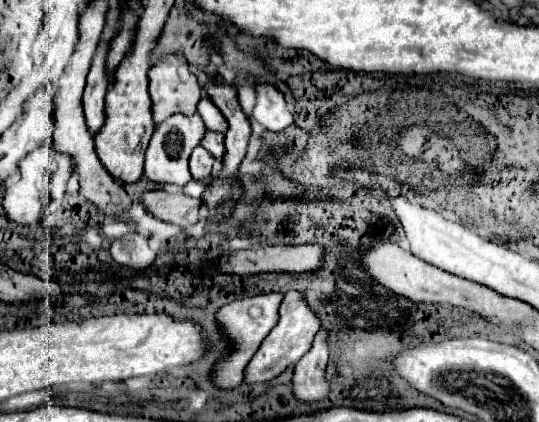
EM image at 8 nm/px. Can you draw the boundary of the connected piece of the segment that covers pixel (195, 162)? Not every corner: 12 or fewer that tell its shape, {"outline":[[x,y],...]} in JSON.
{"outline":[[199,145],[191,155],[193,179],[209,179],[213,155]]}

